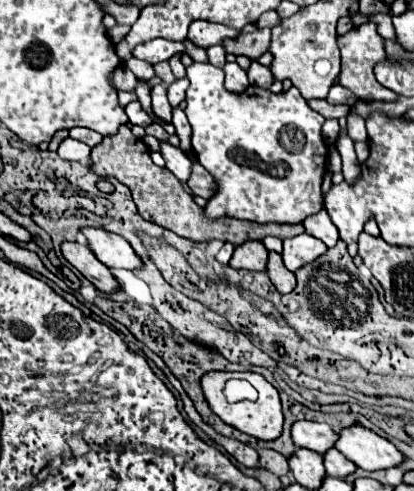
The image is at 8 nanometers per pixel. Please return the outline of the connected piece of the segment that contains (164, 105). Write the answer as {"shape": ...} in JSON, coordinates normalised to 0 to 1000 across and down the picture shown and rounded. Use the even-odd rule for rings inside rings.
{"shape":[[[370,173],[365,177],[365,198],[370,198],[370,230],[389,238],[394,246],[413,246],[413,214],[403,206],[403,185],[399,173]]]}

